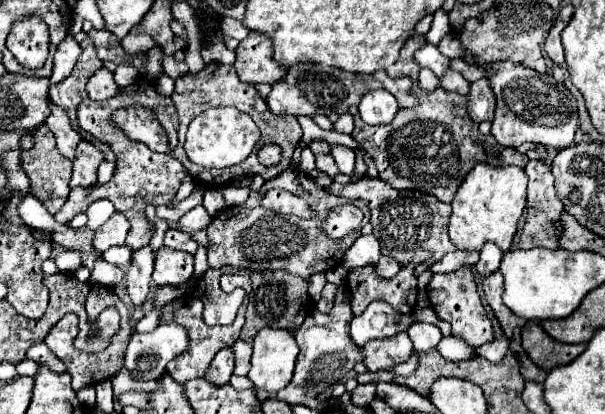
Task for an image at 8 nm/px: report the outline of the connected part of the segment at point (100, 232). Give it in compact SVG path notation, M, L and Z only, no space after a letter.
M114 212L108 222L104 222L100 228L96 228L94 238L92 238L94 250L98 254L102 254L104 250L108 250L112 246L122 246L128 230L130 230L128 220L120 212Z

